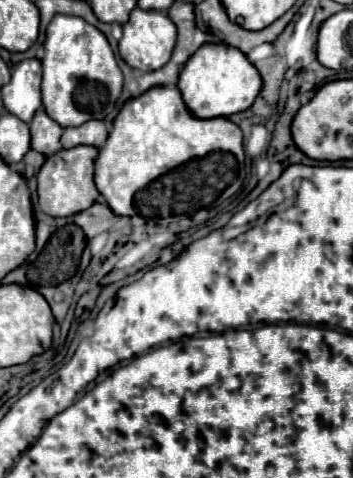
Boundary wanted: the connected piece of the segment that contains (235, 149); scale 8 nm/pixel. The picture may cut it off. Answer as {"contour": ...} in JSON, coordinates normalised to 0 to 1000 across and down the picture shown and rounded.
{"contour":[[[431,182],[408,199],[357,211],[351,224],[340,228],[334,245],[323,249],[323,266],[317,266],[295,308],[283,312],[278,333],[272,333],[266,379],[272,379],[278,400],[300,416],[306,433],[329,450],[385,450],[380,429],[374,429],[374,416],[380,416],[385,400],[414,391],[442,370],[487,358],[493,349],[504,349],[504,345],[516,345],[538,333],[578,328],[584,320],[601,320],[601,316],[646,316],[686,341],[691,337],[691,316],[686,316],[686,274],[680,274],[680,266],[663,262],[652,249],[635,249],[635,245],[555,249],[527,228],[527,220],[516,211],[516,199],[499,182]]]}

